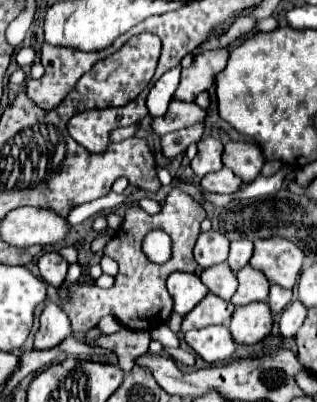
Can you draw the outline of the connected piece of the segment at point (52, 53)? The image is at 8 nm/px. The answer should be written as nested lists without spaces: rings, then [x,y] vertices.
[[[45,43],[41,47],[41,63],[45,67],[45,75],[41,79],[29,79],[27,83],[27,97],[41,109],[51,111],[57,105],[63,103],[63,99],[69,95],[69,91],[77,85],[79,77],[83,73],[87,73],[93,63],[97,63],[97,59],[103,59],[99,53],[85,53],[79,49],[71,49],[71,47],[57,47],[57,45],[49,45]]]

